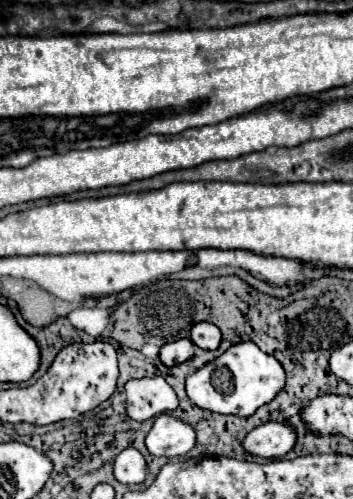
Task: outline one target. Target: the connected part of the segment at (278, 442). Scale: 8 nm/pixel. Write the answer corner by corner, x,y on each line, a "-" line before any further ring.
266,422
246,434
242,450
252,456
278,458
290,452
294,442
296,442
294,428
280,422

